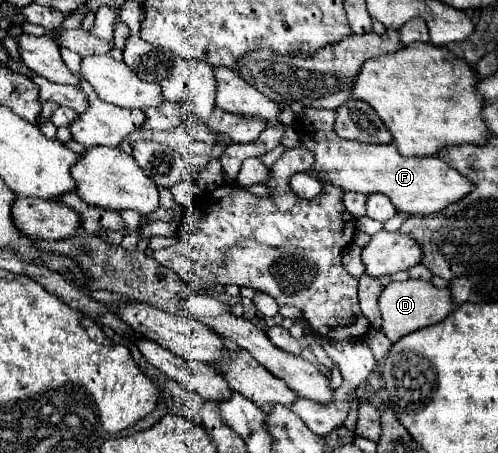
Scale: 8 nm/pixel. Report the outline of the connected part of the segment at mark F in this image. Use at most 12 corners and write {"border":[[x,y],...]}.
{"border":[[305,109],[321,181],[439,213],[473,183],[439,157],[341,139],[335,111]]}

